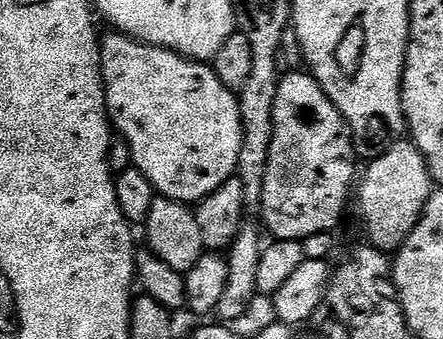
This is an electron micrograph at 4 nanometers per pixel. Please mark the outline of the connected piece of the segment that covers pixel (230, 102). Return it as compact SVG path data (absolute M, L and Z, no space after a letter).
M108 32L108 35L103 35L100 43L100 71L104 77L104 99L108 105L108 116L115 133L124 139L124 143L128 145L132 153L135 169L142 171L148 177L157 195L170 198L173 202L195 204L206 196L210 196L219 186L226 184L228 178L237 173L238 156L242 152L240 103L237 95L231 90L227 90L222 84L222 80L218 80L216 71L211 65L193 62L183 58L181 54L174 53L173 50L163 50L160 46L145 46L119 32Z

